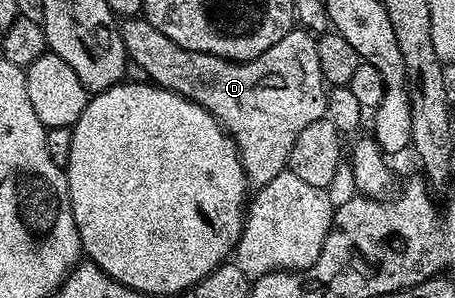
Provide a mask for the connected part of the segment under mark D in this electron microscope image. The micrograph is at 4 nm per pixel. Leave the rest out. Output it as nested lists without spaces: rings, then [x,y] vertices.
[[[142,18],[124,19],[118,30],[123,35],[128,61],[147,72],[150,83],[197,102],[197,106],[213,114],[237,146],[248,185],[256,189],[288,169],[289,150],[293,150],[297,134],[309,122],[326,117],[329,85],[321,74],[316,37],[310,31],[286,32],[281,42],[269,46],[265,54],[244,62],[185,50],[185,46],[177,46]]]

